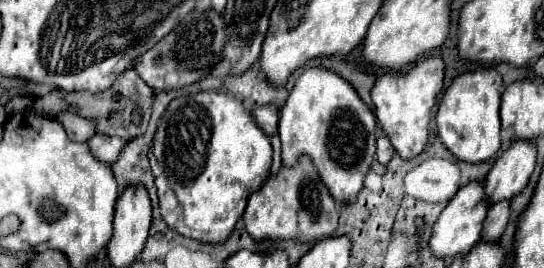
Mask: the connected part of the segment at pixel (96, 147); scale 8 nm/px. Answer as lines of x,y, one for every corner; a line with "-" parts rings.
94,134
90,140
88,140
88,146
92,150
92,154
106,162
106,164
112,164
118,160
122,148
124,148
126,140
120,140
120,138
112,138
112,136
104,136
104,134

